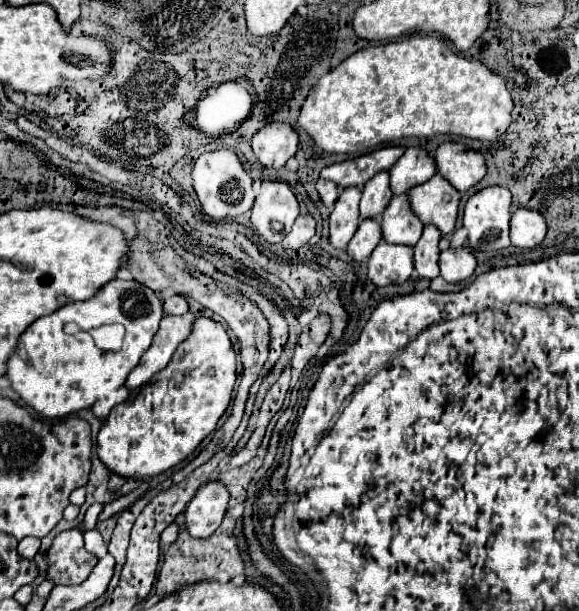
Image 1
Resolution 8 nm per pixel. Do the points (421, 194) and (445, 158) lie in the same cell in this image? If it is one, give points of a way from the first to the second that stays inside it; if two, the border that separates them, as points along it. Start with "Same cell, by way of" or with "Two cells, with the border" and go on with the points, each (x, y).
Two cells, with the border (437, 170), (461, 194)

